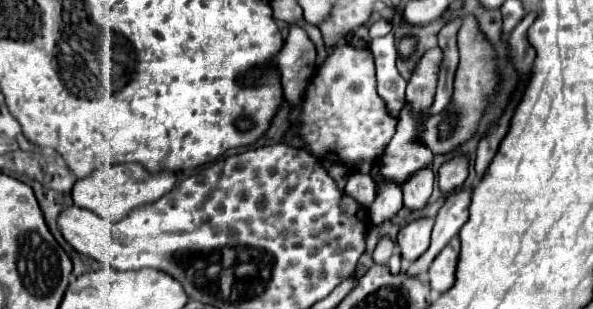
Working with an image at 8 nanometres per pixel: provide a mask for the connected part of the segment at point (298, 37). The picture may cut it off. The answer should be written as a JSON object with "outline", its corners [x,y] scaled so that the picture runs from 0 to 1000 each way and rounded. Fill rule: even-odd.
{"outline":[[[491,81],[487,120],[470,178],[464,184],[464,204],[474,230],[481,320],[501,340],[521,249],[531,230],[531,146],[508,87]]]}

